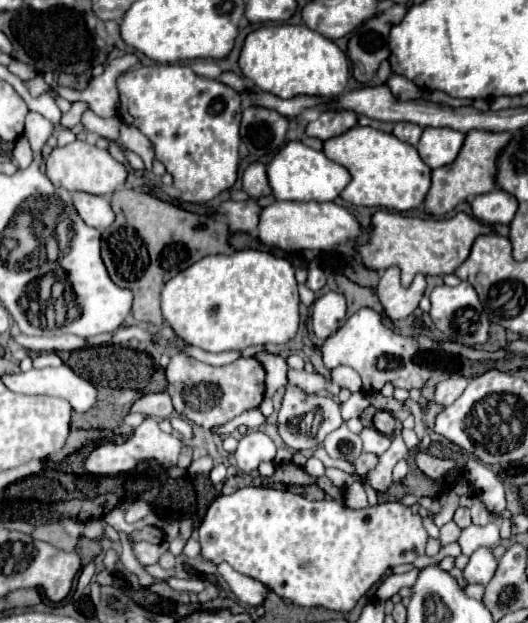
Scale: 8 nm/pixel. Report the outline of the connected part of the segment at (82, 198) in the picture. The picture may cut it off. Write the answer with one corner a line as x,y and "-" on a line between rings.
74,192
72,202
74,202
74,208
78,210
80,218
92,228
104,230
114,222
114,212
110,208
108,196
96,196
96,194
88,194
88,192

